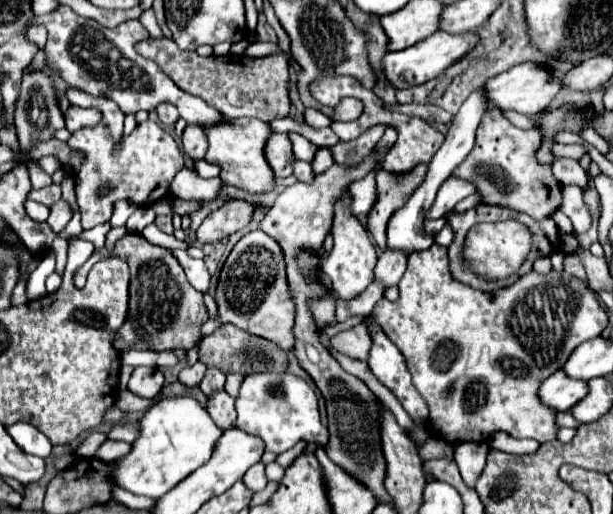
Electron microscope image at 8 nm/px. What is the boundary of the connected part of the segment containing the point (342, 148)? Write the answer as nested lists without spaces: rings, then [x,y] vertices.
[[[374,126],[368,132],[364,132],[358,140],[338,142],[338,144],[330,146],[334,162],[344,164],[344,166],[358,166],[374,150],[374,146],[382,138],[384,130],[386,130],[386,126]]]

